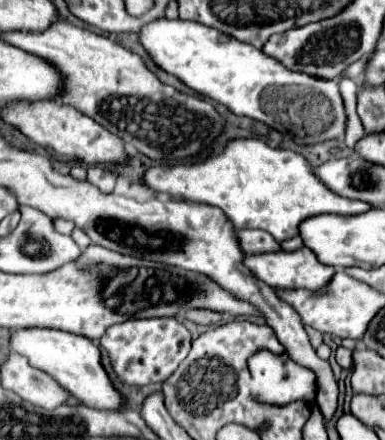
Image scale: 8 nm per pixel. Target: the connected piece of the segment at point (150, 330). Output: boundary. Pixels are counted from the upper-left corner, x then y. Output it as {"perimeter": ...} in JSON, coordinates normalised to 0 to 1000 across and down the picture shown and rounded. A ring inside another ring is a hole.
{"perimeter":[[[449,720],[340,725],[309,739],[288,739],[257,780],[283,802],[283,820],[304,857],[325,875],[371,880],[423,870],[460,839],[460,830],[486,811],[496,793],[496,761],[486,743]]]}

